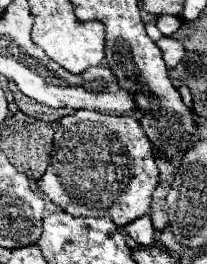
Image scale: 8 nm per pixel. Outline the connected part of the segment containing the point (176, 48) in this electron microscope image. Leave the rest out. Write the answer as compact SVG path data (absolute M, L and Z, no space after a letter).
M162 37L162 39L156 41L156 45L162 49L164 61L166 61L168 69L174 69L182 61L182 57L184 57L184 45L180 41L176 41L172 37Z

